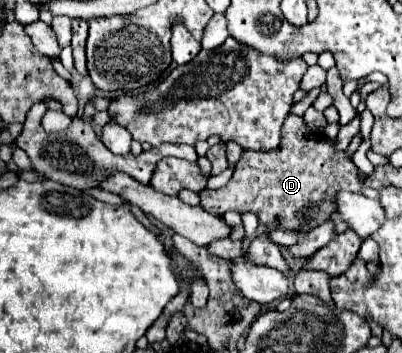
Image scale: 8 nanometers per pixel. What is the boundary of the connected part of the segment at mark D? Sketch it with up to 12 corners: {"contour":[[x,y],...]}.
{"contour":[[288,114],[280,146],[244,150],[230,182],[202,190],[216,216],[254,212],[308,232],[358,168]]}

